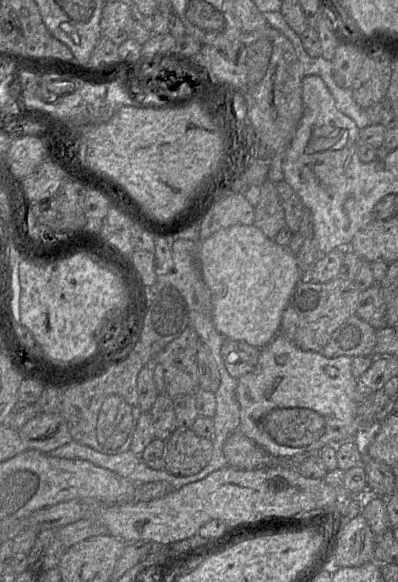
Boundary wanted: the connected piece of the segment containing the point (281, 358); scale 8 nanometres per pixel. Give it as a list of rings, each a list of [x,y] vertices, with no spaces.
[[[279,333],[269,344],[260,348],[255,369],[237,379],[236,398],[240,407],[238,430],[275,460],[319,452],[327,445],[352,440],[356,433],[356,411],[360,405],[357,383],[350,356],[328,358],[321,352],[303,350]]]

